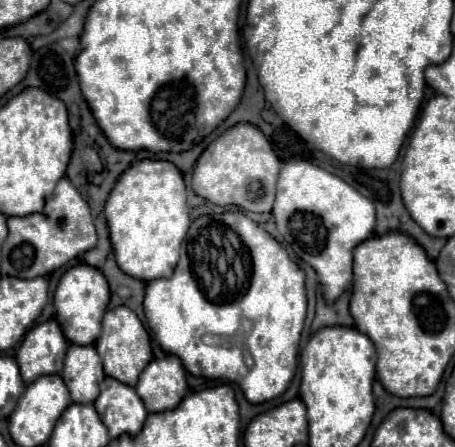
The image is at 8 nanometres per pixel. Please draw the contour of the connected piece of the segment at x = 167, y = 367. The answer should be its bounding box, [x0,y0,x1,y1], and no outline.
[135,355,187,413]

